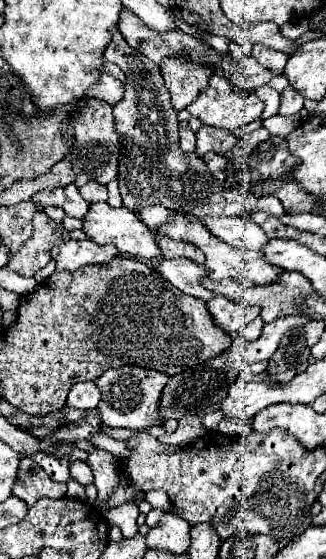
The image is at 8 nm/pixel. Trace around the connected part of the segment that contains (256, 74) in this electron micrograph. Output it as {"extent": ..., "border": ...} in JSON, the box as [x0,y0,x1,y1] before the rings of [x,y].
{"extent":[221,55,273,91],"border":[[[253,55],[245,59],[235,59],[235,57],[225,57],[221,63],[223,77],[231,83],[233,91],[253,91],[273,79],[273,75],[263,69]]]}

